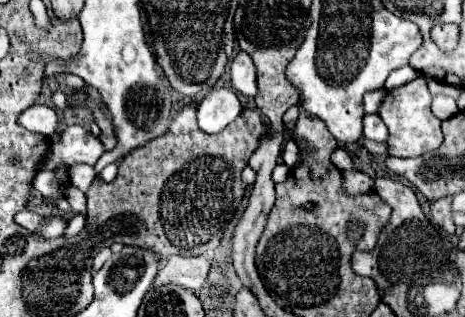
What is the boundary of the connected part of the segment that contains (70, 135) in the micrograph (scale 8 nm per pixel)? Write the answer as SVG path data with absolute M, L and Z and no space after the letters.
M81 125L65 127L61 139L57 143L55 141L51 143L51 151L47 153L45 165L41 169L55 169L59 163L95 165L103 153L105 153L103 143L95 139L89 131L85 131Z

